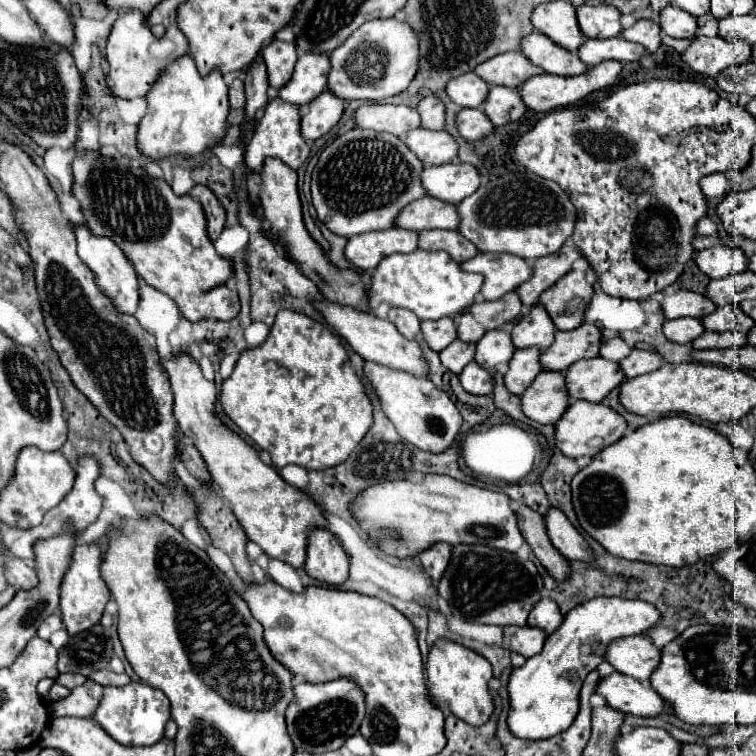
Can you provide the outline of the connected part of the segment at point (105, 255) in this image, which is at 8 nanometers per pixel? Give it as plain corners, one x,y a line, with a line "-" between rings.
72,224
72,226
76,226
80,260
94,272
96,286
112,300
116,312
134,314
138,300
140,300
138,278
136,278
136,272
132,270
132,266
128,266
128,262
124,262
124,254
120,254
120,250
116,250
116,244
110,238
92,238
92,234
88,234
88,230
84,230
84,226
80,226
80,224

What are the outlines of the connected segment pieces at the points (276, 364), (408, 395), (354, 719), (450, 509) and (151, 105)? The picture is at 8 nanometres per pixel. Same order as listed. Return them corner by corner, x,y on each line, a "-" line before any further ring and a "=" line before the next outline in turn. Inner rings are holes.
280,310
270,334
256,350
246,350
236,362
234,372
222,384
222,412
262,450
272,454
272,462
282,468
288,464
306,470
326,470
348,458
364,434
372,426
372,404
364,394
364,386
348,364
348,354
340,338
328,326
304,318
292,310
=
364,362
364,376
370,380
384,414
406,442
428,452
444,452
452,446
462,426
462,416
448,394
438,390
428,378
418,378
410,372
392,370
376,362
=
338,678
322,684
298,684
296,698
286,710
288,734
298,752
322,754
328,750
338,750
350,736
354,736
366,716
366,698
362,688
350,678
=
436,474
424,476
420,482
384,480
370,486
352,502
352,514
382,552
398,558
416,556
432,542
486,544
508,552
516,552
524,544
508,496
=
188,54
176,58
160,72
160,78
154,82
146,98
148,112
138,126
138,148
150,158
158,160
174,154
196,158
226,132
228,90
222,74
214,68
208,76
200,76
192,56

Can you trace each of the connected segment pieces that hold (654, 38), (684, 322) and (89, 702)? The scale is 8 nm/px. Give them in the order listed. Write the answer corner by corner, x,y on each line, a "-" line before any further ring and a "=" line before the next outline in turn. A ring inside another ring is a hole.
636,20
634,26
622,30
620,36
628,42
642,44
648,52
656,52
660,46
660,26
652,20
=
676,318
676,320
664,322
662,332
670,342
690,344
704,332
704,326
698,318
=
88,680
86,684
74,688
70,696
66,696
58,702
50,702
48,704
48,716
50,718
58,718
58,716
92,718
100,700
102,700
102,686

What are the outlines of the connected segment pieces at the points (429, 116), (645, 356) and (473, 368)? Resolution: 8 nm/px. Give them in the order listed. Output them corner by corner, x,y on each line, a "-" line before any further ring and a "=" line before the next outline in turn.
436,96
422,98
416,108
418,108
420,120
422,120
422,128
426,128
426,130
444,128
444,104
=
634,348
632,354
620,362
620,370
626,380
654,372
658,368
660,368
660,354
650,352
650,350
636,350
=
470,362
460,372
460,384
470,394
490,394
492,392
492,374
484,370
482,366
476,366
476,362

